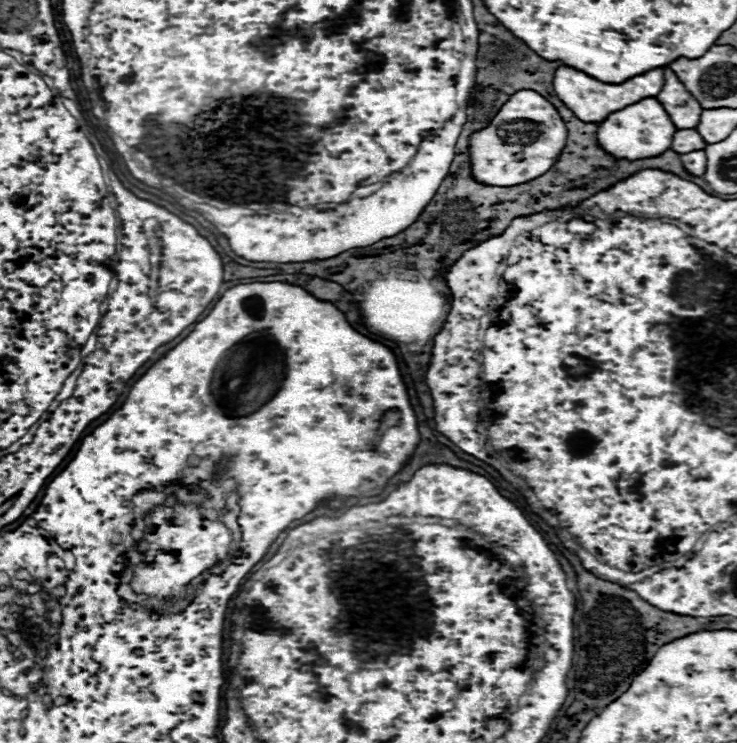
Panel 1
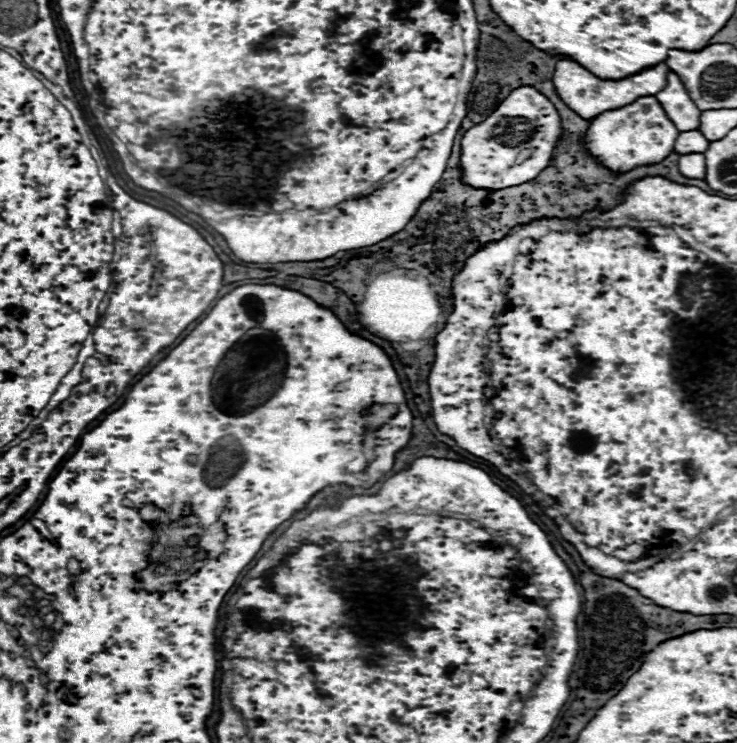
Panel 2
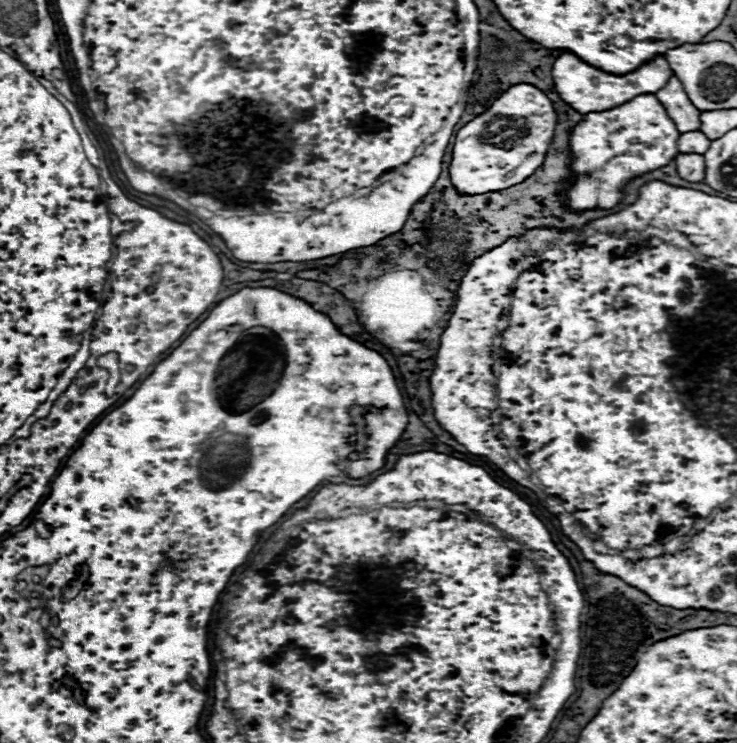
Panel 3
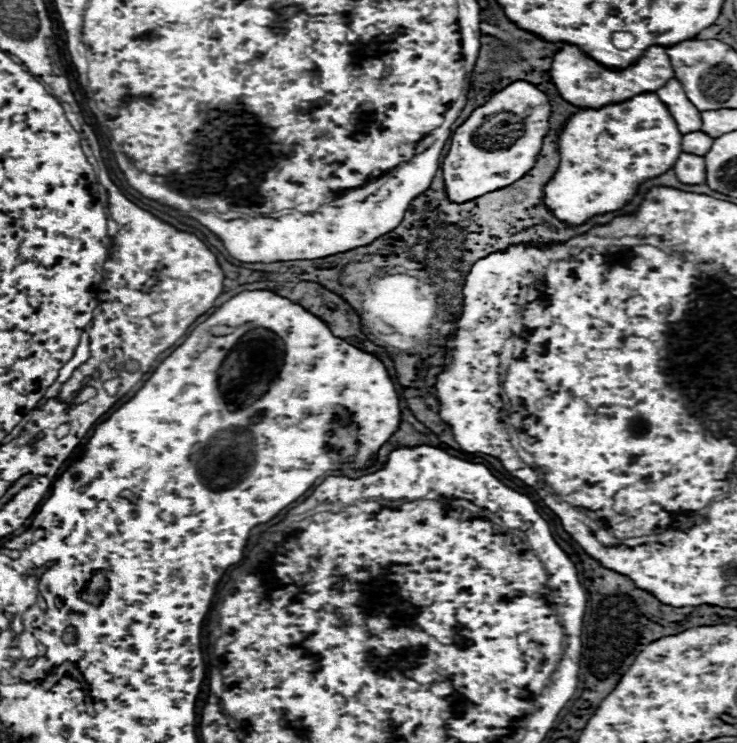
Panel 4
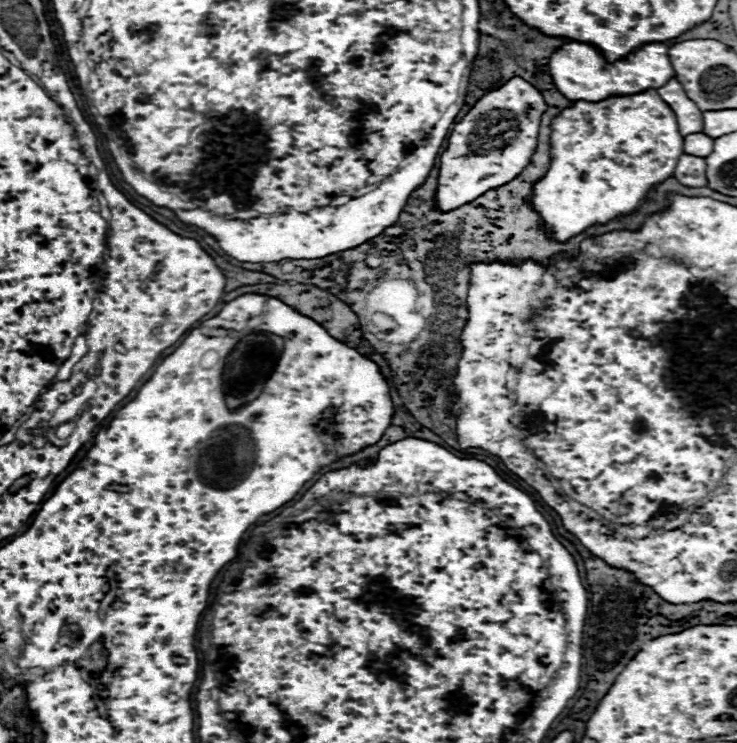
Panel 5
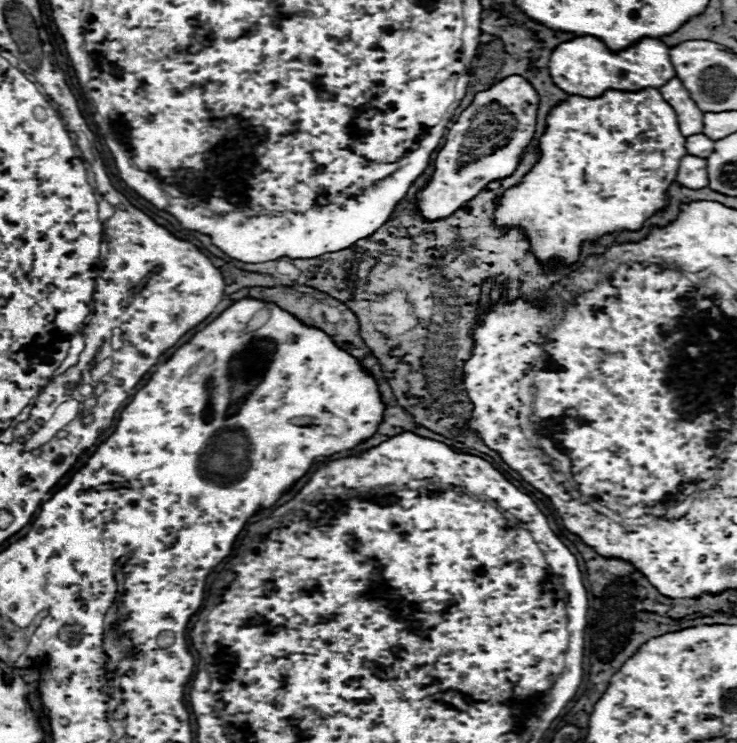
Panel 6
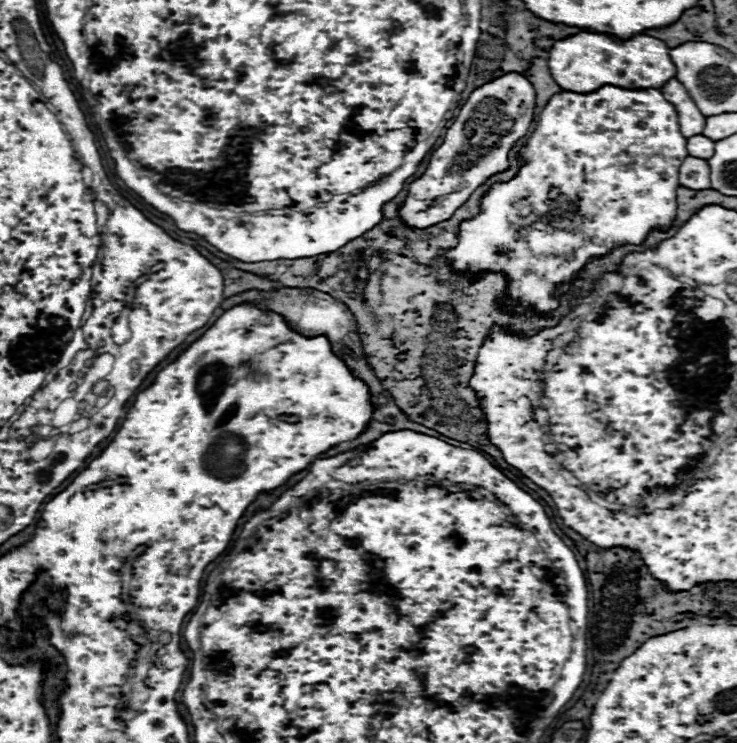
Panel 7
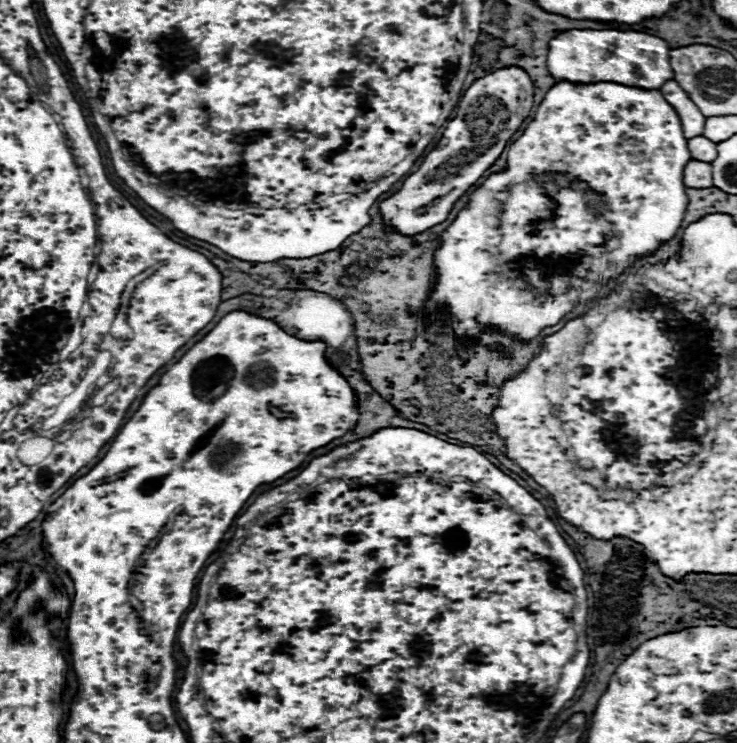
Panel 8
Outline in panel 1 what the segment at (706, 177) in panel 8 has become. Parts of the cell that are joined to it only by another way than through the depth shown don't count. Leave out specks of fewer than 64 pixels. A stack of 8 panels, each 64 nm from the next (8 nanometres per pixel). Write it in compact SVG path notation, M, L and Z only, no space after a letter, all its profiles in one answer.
M694 150L694 152L688 152L688 154L680 154L680 160L690 174L704 176L704 170L706 170L706 152L704 150Z

